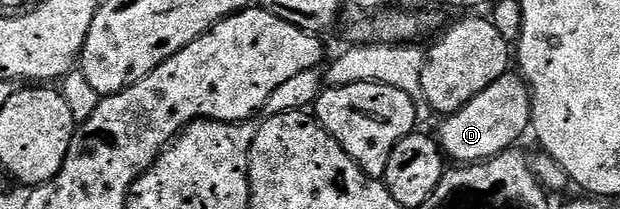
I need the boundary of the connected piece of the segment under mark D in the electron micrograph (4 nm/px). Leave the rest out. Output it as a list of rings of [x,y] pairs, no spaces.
[[[506,74],[491,82],[483,94],[471,98],[467,106],[444,117],[441,129],[435,132],[442,153],[458,165],[478,164],[500,152],[510,151],[524,132],[528,133],[533,119],[533,102],[529,85],[517,74]]]

